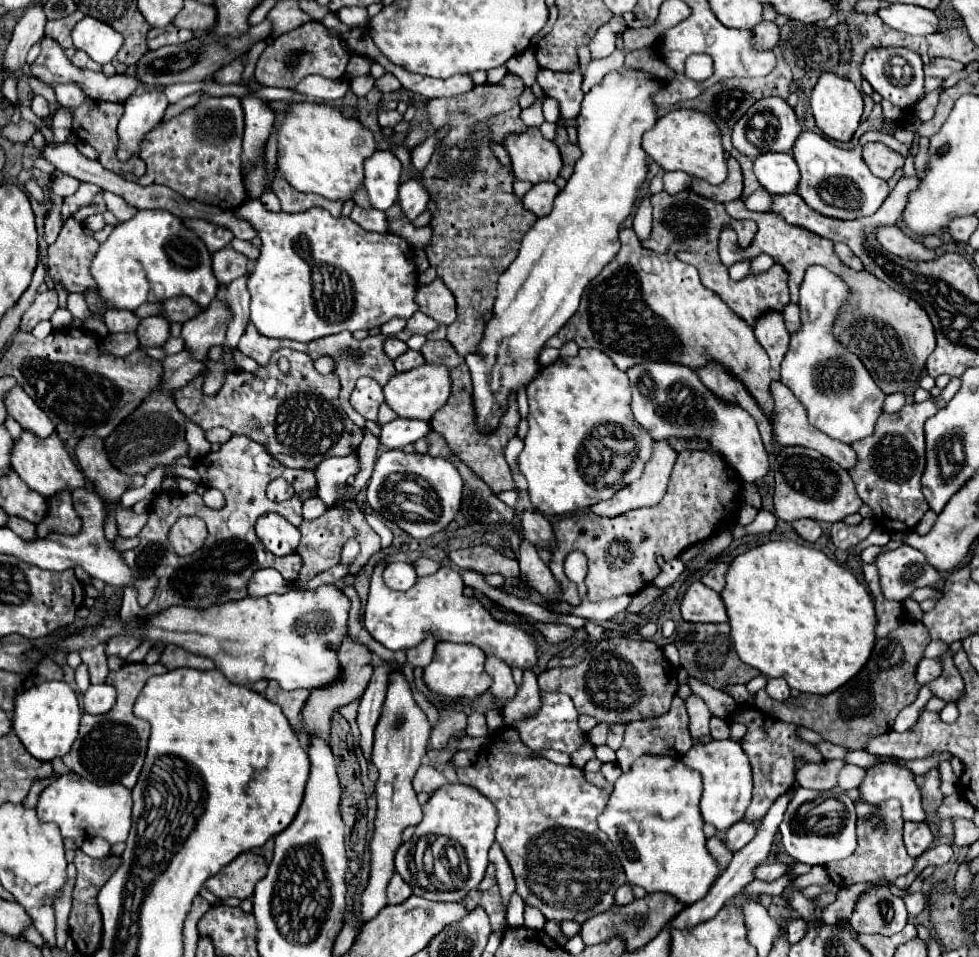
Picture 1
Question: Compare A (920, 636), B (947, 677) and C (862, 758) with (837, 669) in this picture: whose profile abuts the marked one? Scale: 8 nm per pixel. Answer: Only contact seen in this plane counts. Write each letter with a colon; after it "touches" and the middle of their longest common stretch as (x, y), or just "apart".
A: touches (848, 681)
B: apart
C: apart

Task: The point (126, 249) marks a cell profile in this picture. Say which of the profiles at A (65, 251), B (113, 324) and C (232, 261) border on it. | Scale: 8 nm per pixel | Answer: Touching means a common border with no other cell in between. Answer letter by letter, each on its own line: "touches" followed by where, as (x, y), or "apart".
A: touches (90, 269)
B: touches (121, 308)
C: touches (213, 270)

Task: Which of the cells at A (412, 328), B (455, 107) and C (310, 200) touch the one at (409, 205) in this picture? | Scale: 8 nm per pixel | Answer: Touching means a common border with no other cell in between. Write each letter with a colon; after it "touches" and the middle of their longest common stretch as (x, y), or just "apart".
A: apart
B: touches (428, 194)
C: apart

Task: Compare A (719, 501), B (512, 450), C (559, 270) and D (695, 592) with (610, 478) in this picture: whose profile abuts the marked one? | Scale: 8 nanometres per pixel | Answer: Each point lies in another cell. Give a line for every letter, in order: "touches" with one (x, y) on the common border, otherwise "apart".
A: touches (574, 512)
B: touches (519, 454)
C: touches (533, 378)
D: apart

